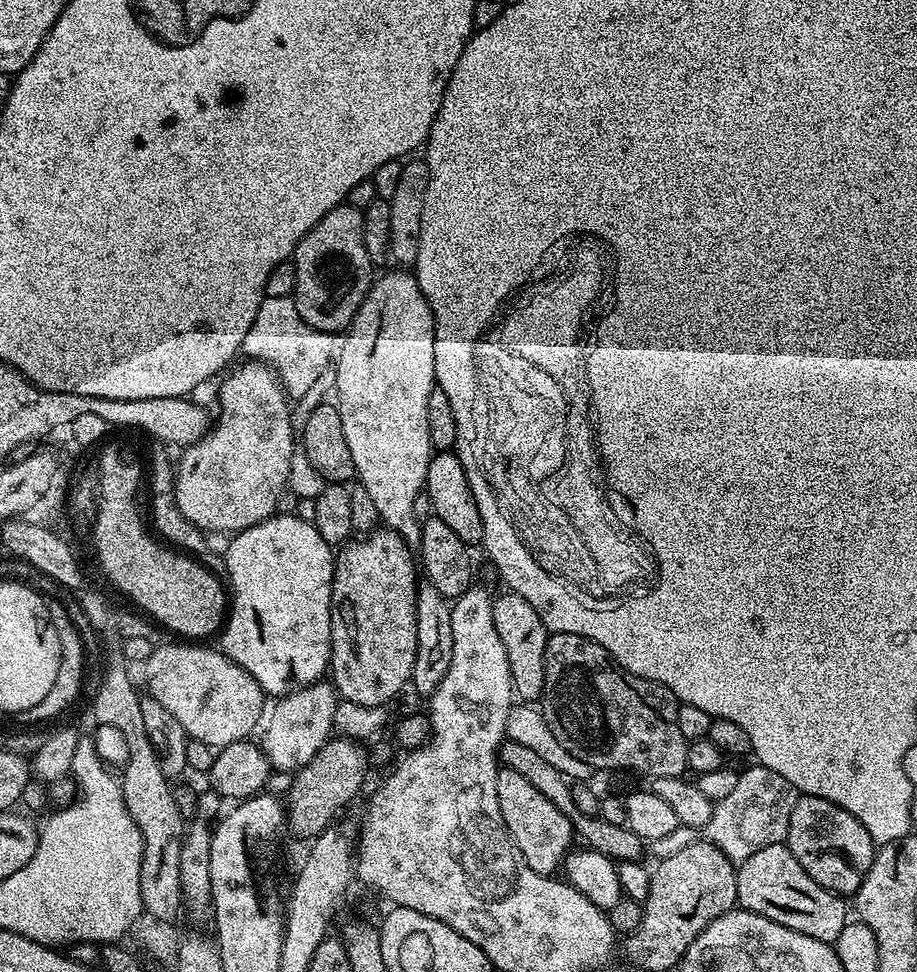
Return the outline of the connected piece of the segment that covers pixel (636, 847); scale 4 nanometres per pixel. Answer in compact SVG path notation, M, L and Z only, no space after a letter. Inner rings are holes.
M505 739L504 743L500 745L498 760L503 767L522 774L522 778L526 778L526 782L530 782L541 794L546 794L546 798L550 798L550 802L554 802L554 806L558 806L558 810L562 810L562 814L566 814L566 818L572 823L573 833L579 839L581 836L584 839L583 843L593 852L600 852L617 862L623 860L639 861L641 859L642 841L638 838L638 834L634 834L626 826L613 826L612 823L606 822L598 814L594 816L582 814L582 810L578 810L578 806L574 806L572 801L569 778L556 770L554 766L550 766L550 763L546 762L537 751L530 750L529 747L522 746L519 742Z

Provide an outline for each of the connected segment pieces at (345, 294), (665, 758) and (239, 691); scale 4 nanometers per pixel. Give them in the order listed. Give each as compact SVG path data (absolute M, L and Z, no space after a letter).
M345 202L327 212L296 246L294 299L301 318L319 331L343 333L374 283L374 265L362 242L363 221L363 211Z
M551 633L546 642L544 662L542 713L555 738L570 754L588 763L592 770L629 768L647 778L684 776L688 772L686 754L690 742L682 738L682 730L678 730L678 701L666 686L630 674L605 648L598 646L598 642L578 634Z
M164 642L151 649L144 664L147 695L162 702L182 722L191 739L206 742L211 748L219 750L227 744L249 739L266 712L266 693L262 686L215 647L199 648L196 642L176 643L180 644Z

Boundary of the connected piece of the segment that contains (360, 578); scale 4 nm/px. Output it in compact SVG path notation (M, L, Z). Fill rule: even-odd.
M377 527L363 538L353 539L339 549L332 569L330 680L341 701L348 700L364 707L388 706L403 690L404 684L406 688L411 681L415 650L418 646L415 629L417 581L418 564L414 559L413 549L390 528Z

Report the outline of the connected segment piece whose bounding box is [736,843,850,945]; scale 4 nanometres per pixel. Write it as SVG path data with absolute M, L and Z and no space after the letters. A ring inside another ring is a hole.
M787 843L774 846L762 846L750 858L739 861L736 869L736 898L739 907L754 914L762 914L762 918L770 918L770 922L778 922L778 926L790 926L790 930L798 930L798 934L810 934L810 938L818 938L822 942L835 945L838 934L850 922L850 908L846 905L845 897L818 886L802 866L798 866L798 858L787 846Z

